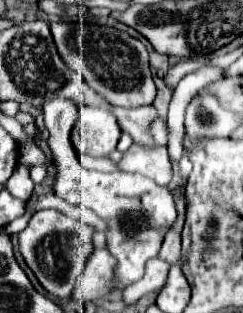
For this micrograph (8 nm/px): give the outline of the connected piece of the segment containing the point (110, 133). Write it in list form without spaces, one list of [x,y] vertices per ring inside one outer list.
[[[80,107],[72,129],[72,143],[78,153],[106,157],[120,139],[120,125],[106,107]]]

